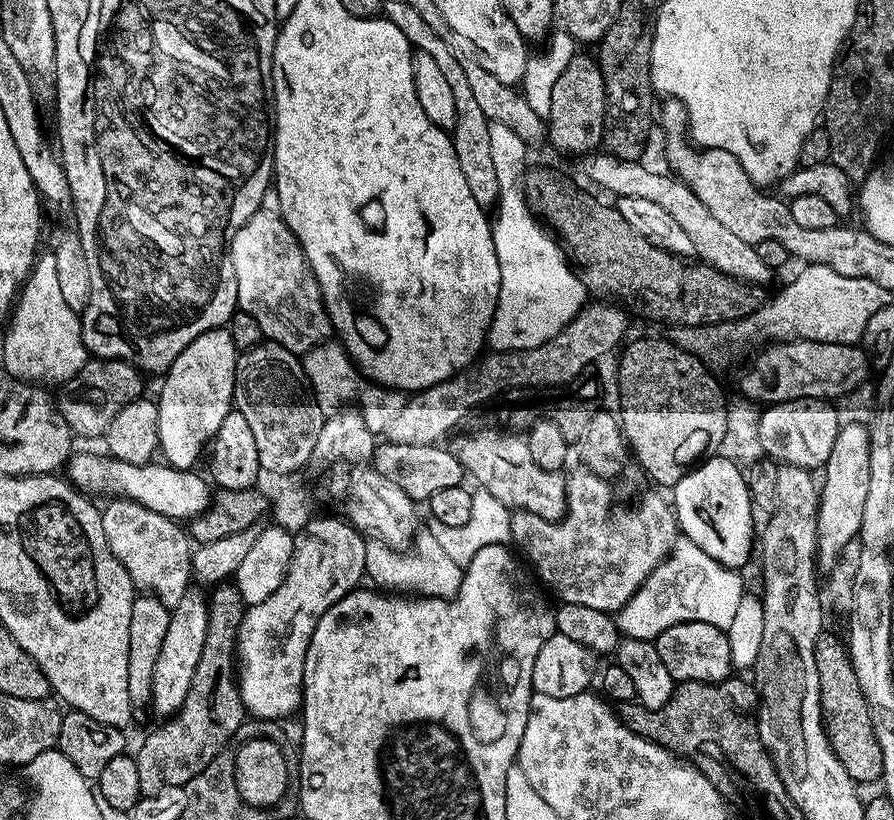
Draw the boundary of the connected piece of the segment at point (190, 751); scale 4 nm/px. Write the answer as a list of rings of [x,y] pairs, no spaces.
[[[224,582],[219,585],[220,592],[211,593],[208,602],[208,625],[206,626],[206,646],[202,646],[202,659],[198,661],[198,670],[194,670],[194,682],[186,694],[186,702],[182,702],[175,716],[165,719],[161,728],[156,728],[140,744],[140,749],[134,752],[138,766],[138,786],[141,796],[153,796],[167,788],[183,788],[210,762],[219,752],[229,747],[228,739],[240,728],[240,723],[246,717],[246,709],[240,697],[238,683],[238,664],[236,654],[236,634],[238,625],[244,621],[246,605],[240,598],[240,592],[235,583]]]

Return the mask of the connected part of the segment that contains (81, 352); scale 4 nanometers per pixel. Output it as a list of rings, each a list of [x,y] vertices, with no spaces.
[[[44,254],[36,260],[24,281],[14,311],[10,316],[12,329],[4,336],[3,371],[17,380],[29,382],[63,382],[76,374],[90,353],[80,333],[80,316],[62,298],[58,274],[54,274],[54,258]]]

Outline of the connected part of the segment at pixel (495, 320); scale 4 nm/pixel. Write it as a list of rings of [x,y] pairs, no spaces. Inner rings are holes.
[[[490,123],[490,151],[500,187],[491,221],[500,267],[500,293],[486,340],[494,352],[530,350],[554,338],[576,317],[586,303],[586,289],[573,265],[560,253],[561,245],[528,208],[524,197],[524,155],[530,152],[529,145],[510,126]]]

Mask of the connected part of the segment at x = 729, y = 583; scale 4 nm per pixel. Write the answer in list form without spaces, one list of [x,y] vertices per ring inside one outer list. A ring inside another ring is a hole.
[[[679,535],[671,553],[615,615],[617,628],[627,639],[650,641],[670,626],[686,621],[708,621],[727,630],[746,591],[740,575],[737,569],[718,563],[688,537]]]

